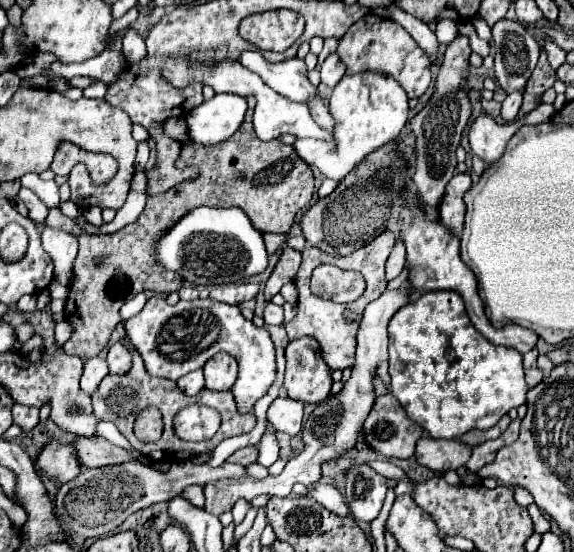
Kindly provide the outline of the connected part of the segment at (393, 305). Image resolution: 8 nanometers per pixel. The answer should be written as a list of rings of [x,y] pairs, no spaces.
[[[410,286],[392,290],[392,292],[386,290],[382,296],[378,296],[374,302],[370,302],[366,306],[362,322],[360,322],[360,330],[358,330],[358,348],[356,348],[356,362],[352,368],[352,376],[348,378],[348,382],[336,396],[328,396],[320,404],[312,406],[312,414],[308,414],[304,428],[302,428],[302,442],[304,442],[302,454],[292,458],[280,476],[266,476],[264,480],[256,480],[252,476],[242,476],[242,478],[228,478],[228,480],[218,480],[218,482],[206,484],[204,486],[204,494],[206,494],[204,510],[222,514],[222,512],[230,510],[238,498],[246,498],[251,501],[258,494],[288,496],[296,482],[302,482],[306,486],[316,482],[320,478],[320,468],[324,462],[338,460],[340,456],[344,456],[348,450],[352,450],[356,446],[358,434],[362,432],[364,420],[370,414],[374,398],[376,398],[374,396],[374,378],[376,378],[378,364],[388,358],[388,322],[404,304],[408,304],[408,290],[410,290]]]

